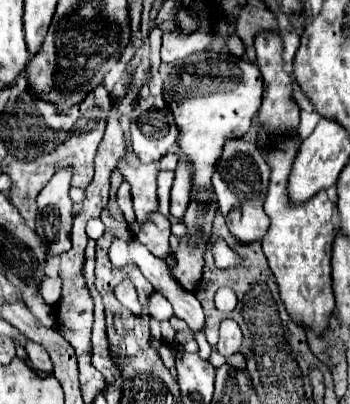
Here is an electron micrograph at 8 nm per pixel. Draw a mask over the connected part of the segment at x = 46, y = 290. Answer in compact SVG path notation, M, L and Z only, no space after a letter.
M46 277L39 285L39 292L45 302L50 306L56 305L61 297L62 279Z

